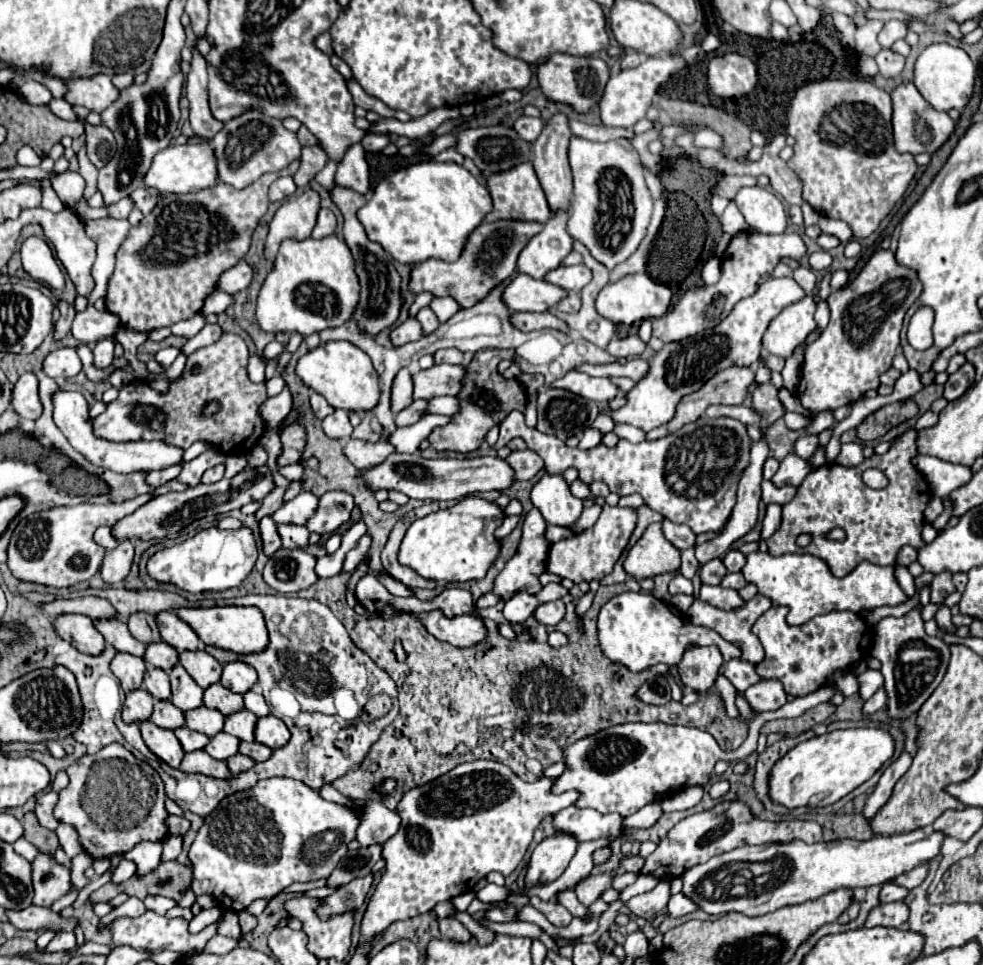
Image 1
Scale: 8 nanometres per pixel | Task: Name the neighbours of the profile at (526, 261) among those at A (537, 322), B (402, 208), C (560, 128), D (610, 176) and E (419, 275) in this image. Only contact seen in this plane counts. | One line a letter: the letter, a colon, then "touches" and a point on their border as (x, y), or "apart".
A: apart
B: apart
C: touches (560, 210)
D: touches (566, 227)
E: touches (524, 247)

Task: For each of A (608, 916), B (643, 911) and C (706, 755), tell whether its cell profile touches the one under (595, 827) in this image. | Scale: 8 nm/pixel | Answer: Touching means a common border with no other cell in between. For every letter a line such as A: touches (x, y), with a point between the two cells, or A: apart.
A: apart
B: apart
C: touches (598, 811)

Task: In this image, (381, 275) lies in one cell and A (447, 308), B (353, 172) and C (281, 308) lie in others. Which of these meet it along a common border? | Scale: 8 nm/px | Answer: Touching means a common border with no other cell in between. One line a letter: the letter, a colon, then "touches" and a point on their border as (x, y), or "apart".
A: apart
B: touches (351, 189)
C: touches (356, 276)

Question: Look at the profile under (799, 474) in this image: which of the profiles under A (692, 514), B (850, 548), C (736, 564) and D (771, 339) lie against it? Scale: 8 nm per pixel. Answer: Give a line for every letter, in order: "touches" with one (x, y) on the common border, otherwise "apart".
A: apart
B: touches (804, 478)
C: apart
D: apart

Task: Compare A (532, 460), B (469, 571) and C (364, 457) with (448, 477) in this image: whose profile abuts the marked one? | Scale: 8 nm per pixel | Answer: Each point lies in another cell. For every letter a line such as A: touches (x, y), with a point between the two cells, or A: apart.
A: touches (510, 468)
B: touches (466, 496)
C: touches (377, 463)

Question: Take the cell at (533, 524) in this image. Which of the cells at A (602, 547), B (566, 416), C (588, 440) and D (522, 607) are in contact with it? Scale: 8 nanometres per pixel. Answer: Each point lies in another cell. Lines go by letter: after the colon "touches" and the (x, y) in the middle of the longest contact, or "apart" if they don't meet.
A: touches (546, 558)
B: apart
C: apart
D: touches (518, 592)

